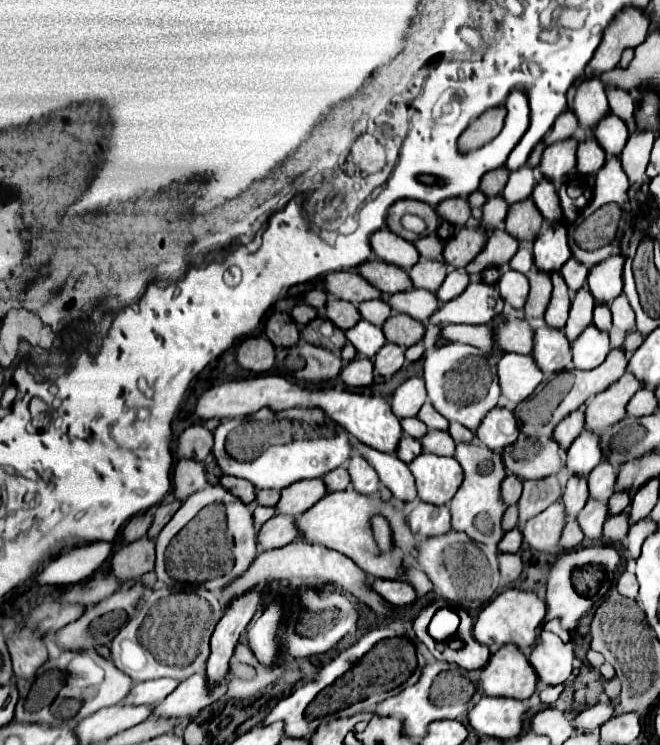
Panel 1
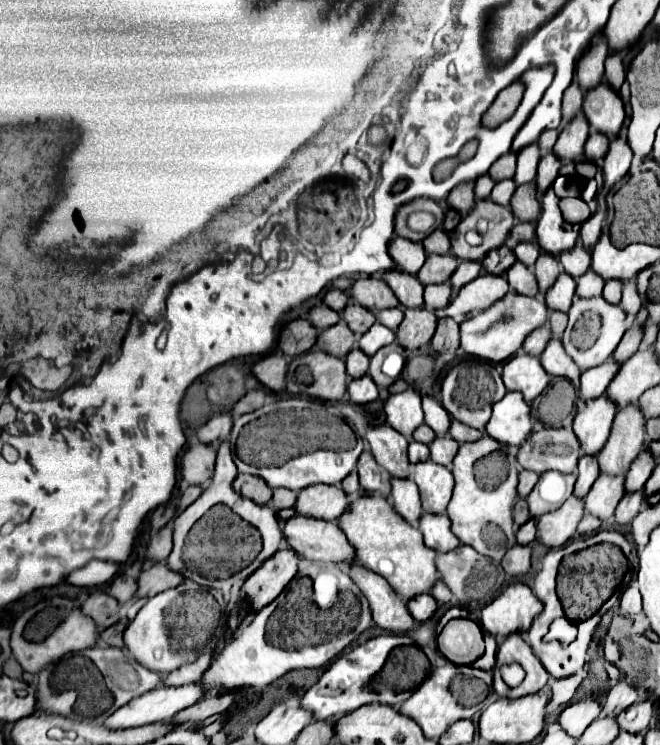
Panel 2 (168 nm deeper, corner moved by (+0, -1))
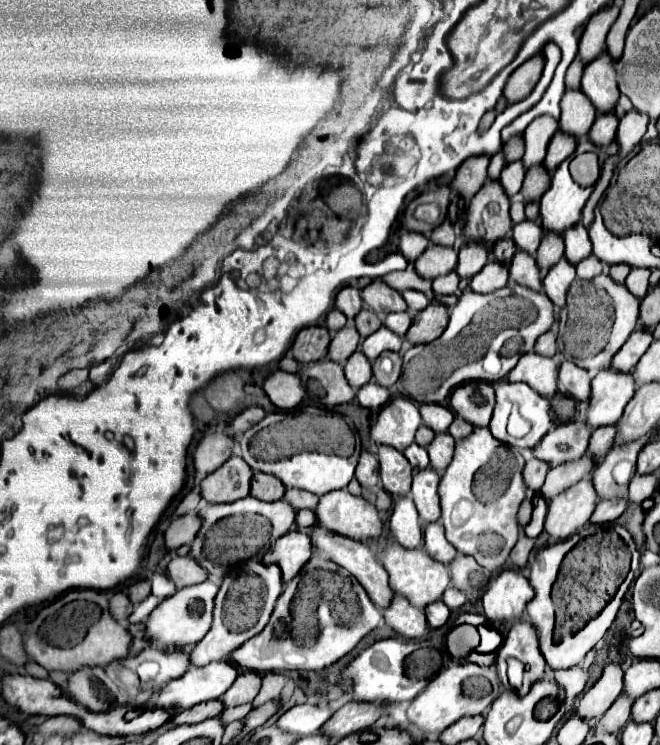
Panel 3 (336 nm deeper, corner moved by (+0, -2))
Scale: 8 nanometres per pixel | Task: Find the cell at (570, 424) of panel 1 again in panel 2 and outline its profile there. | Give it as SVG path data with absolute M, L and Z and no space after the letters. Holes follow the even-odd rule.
M606 361L594 369L588 369L582 373L580 377L580 403L584 403L586 399L594 399L598 395L602 395L610 381L616 377L620 365L616 361Z

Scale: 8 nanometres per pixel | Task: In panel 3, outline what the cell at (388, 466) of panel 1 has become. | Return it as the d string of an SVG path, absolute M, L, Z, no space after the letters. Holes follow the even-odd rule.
M410 496L396 498L390 514L390 532L404 548L416 548L422 542L422 524Z

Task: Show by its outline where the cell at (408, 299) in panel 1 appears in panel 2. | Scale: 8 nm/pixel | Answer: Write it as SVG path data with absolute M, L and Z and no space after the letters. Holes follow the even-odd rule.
M450 281L446 283L438 283L438 285L428 285L424 289L424 307L428 311L436 311L440 307L446 307L452 295L452 287Z

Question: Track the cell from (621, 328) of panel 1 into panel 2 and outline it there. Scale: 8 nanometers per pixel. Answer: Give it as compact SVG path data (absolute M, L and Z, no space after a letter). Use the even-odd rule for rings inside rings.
M630 279L628 283L624 283L624 293L622 293L620 307L624 307L624 311L628 313L628 321L632 321L636 317L636 313L640 311L642 303L640 303L640 295L636 291L636 279Z

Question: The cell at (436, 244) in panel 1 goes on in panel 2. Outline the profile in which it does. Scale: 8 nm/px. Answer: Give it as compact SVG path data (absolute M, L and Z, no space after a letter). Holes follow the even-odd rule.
M442 227L434 229L434 231L424 239L424 249L426 249L428 255L430 255L430 253L446 255L446 253L450 251L450 237L448 237L448 233L446 233Z

